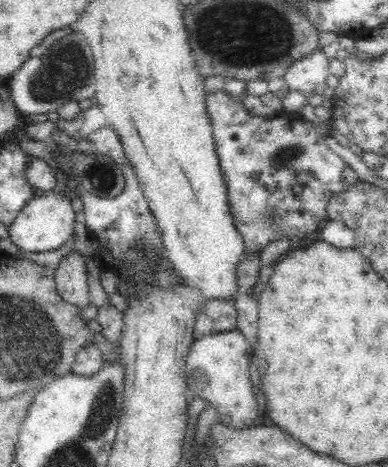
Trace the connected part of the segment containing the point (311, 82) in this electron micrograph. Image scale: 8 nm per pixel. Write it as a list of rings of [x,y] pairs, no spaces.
[[[316,49],[296,60],[284,74],[284,81],[290,91],[302,93],[313,107],[322,106],[329,94],[327,78],[331,74],[330,62],[330,57],[323,50]]]

